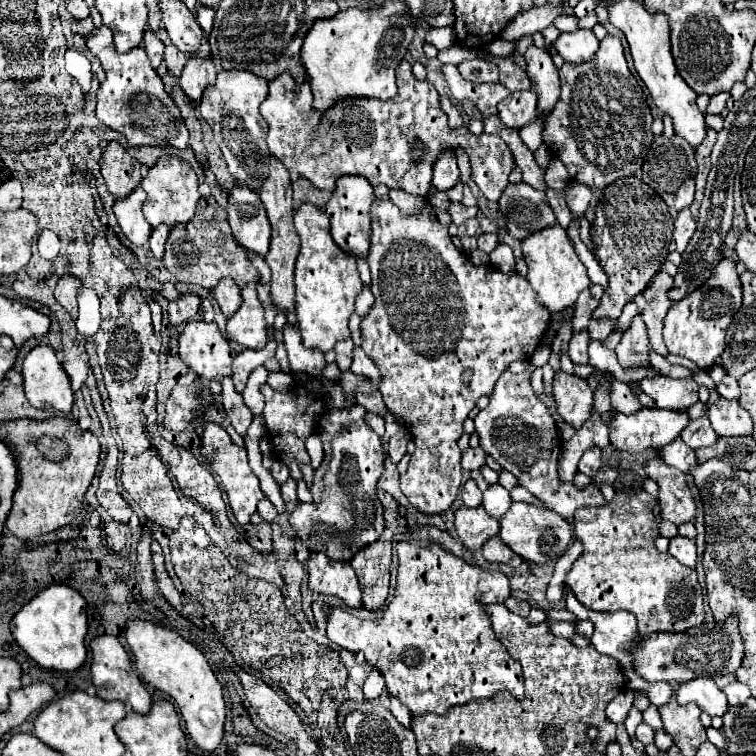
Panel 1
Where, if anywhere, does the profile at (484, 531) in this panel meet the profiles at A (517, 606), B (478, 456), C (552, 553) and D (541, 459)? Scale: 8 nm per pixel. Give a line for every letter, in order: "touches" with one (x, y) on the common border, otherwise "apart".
A: apart
B: apart
C: touches (499, 527)
D: apart

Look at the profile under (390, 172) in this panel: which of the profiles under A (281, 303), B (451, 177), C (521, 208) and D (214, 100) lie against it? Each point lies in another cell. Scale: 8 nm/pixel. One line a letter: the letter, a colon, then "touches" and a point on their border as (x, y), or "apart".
A: touches (280, 162)
B: touches (437, 160)
C: touches (502, 192)
D: touches (265, 120)

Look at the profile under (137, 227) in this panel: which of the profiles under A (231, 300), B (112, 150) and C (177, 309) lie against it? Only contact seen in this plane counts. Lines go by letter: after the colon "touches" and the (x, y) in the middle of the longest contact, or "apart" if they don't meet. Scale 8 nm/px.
A: apart
B: touches (129, 194)
C: apart

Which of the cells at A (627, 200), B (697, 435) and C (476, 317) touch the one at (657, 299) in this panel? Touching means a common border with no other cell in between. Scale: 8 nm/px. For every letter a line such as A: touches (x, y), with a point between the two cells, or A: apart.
A: touches (652, 280)
B: apart
C: apart

